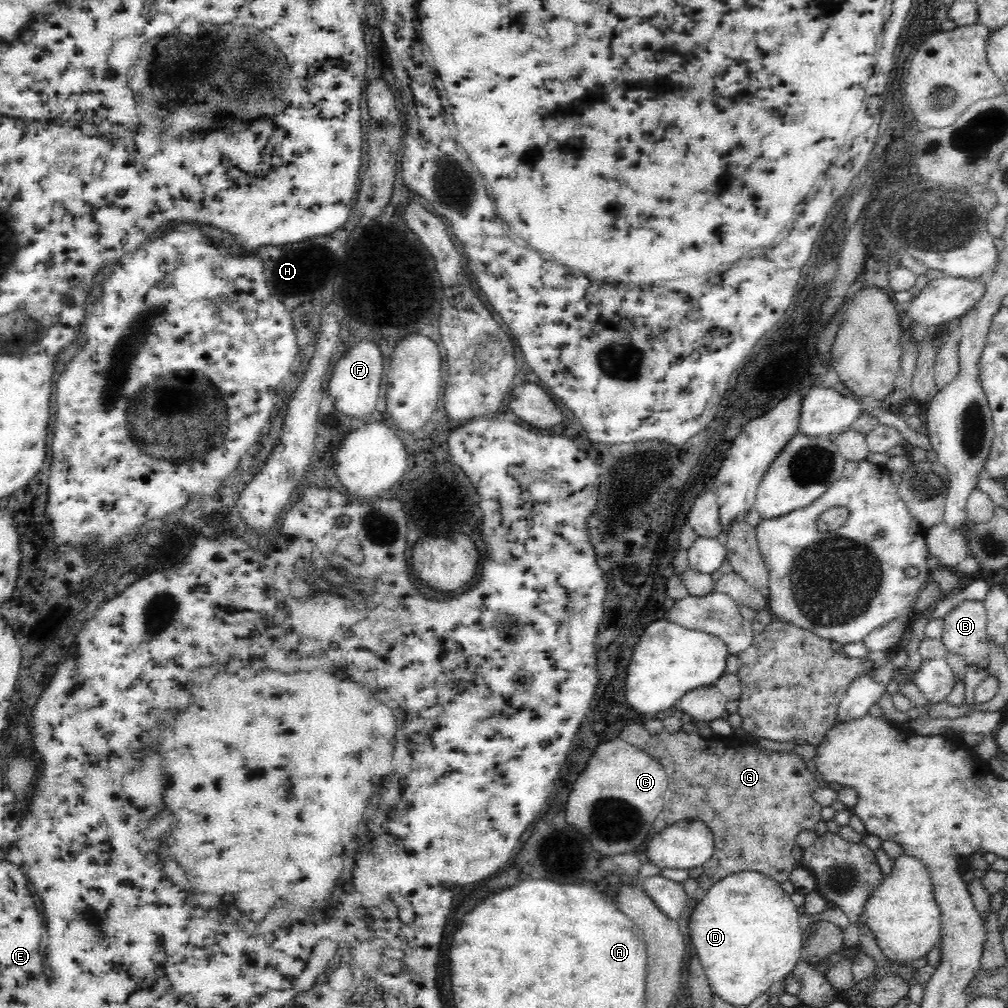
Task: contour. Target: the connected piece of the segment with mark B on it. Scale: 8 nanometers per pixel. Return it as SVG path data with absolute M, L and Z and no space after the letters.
M965 600L951 608L943 625L941 639L947 651L962 655L967 666L987 670L990 647L983 601Z

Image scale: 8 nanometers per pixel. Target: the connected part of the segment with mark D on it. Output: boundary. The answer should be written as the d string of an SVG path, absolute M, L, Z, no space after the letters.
M753 870L730 873L718 880L698 902L690 918L690 938L696 957L703 966L713 995L732 1006L748 1006L762 996L777 981L794 971L803 950L804 929L798 922L798 908L793 904L780 883Z

